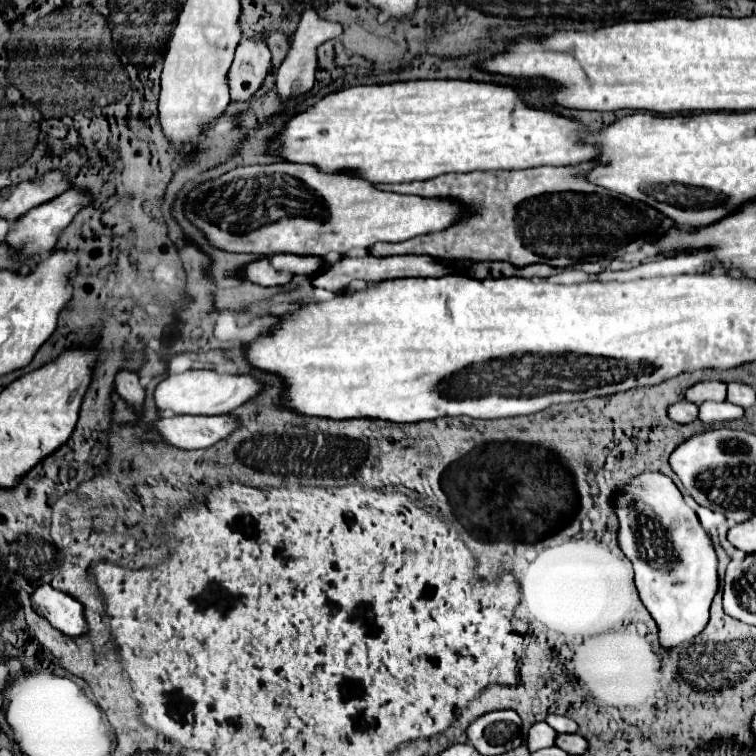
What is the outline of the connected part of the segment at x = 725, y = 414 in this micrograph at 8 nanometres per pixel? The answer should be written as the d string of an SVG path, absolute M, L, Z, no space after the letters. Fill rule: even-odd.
M721 401L721 403L701 403L699 405L699 419L713 423L713 421L733 421L733 419L741 419L743 417L743 409L729 403L729 401Z

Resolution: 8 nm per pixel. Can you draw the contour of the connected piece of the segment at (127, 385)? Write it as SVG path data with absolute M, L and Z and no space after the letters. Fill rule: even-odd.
M117 371L117 375L115 375L115 391L117 391L123 399L127 399L127 401L135 407L135 411L141 409L141 403L143 403L143 399L145 399L145 391L143 391L143 387L139 385L137 373Z

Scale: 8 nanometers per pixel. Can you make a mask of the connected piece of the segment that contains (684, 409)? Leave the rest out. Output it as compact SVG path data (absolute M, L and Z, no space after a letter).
M679 401L679 403L673 403L671 407L667 407L667 415L677 423L689 423L689 421L697 419L697 405L689 403L689 401Z

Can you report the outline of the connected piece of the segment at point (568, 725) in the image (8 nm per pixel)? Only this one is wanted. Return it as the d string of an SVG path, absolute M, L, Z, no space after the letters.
M549 715L545 719L557 733L577 733L577 723L569 717L563 717L563 715Z

